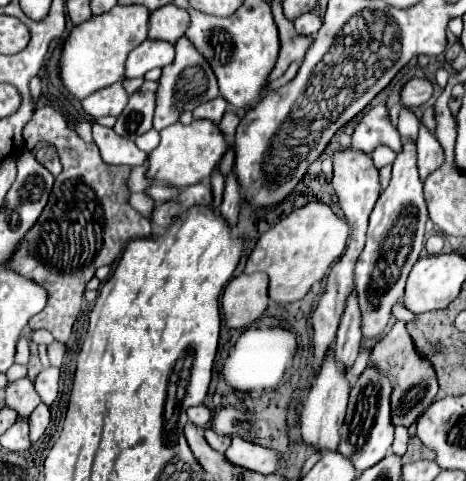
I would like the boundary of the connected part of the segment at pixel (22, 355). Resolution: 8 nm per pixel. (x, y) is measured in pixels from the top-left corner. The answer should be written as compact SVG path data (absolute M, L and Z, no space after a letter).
M30 332L22 334L18 340L18 348L16 348L16 364L28 364L28 340L30 340Z

